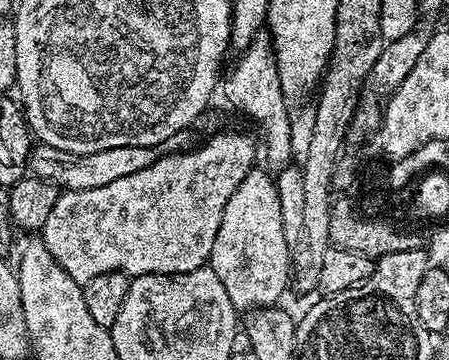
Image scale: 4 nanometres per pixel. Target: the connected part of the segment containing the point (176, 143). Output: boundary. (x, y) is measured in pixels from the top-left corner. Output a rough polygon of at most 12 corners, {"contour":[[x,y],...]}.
{"contour":[[187,130],[162,146],[72,155],[36,145],[29,170],[64,190],[105,188],[192,145]]}

